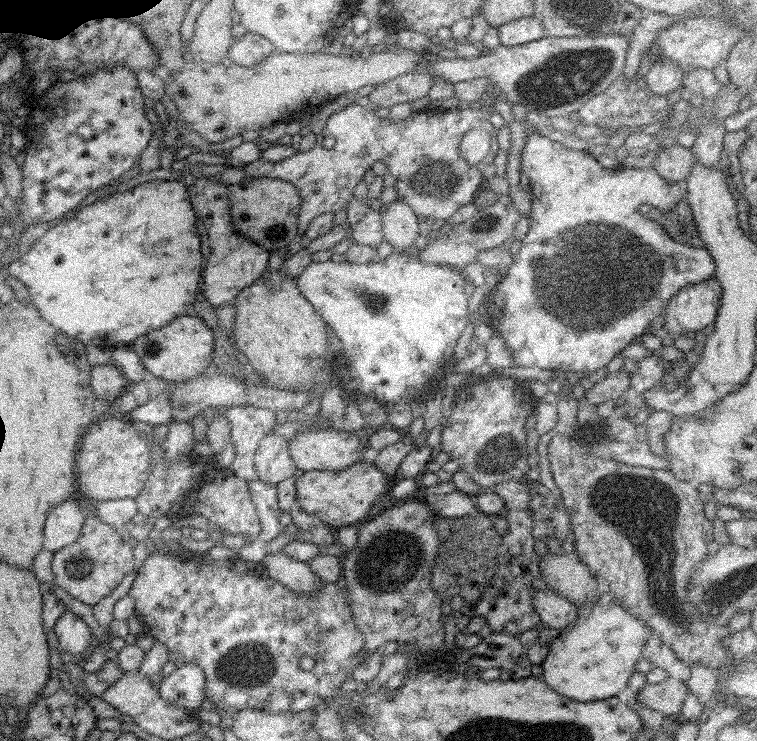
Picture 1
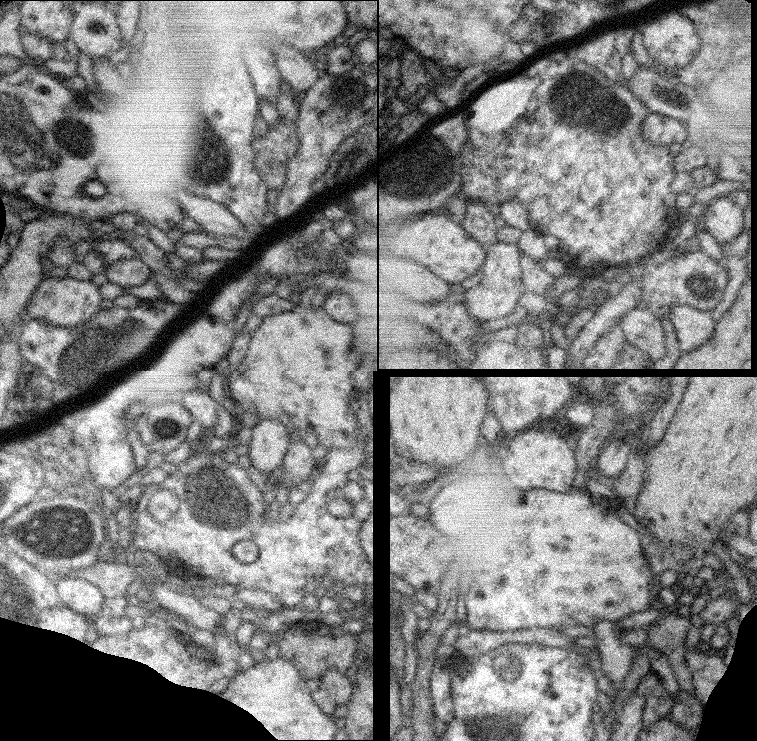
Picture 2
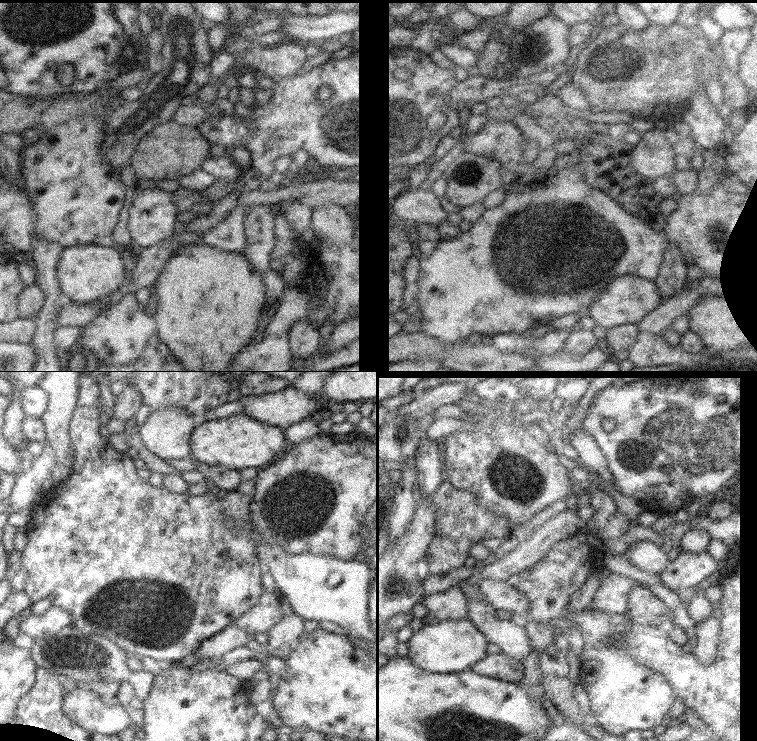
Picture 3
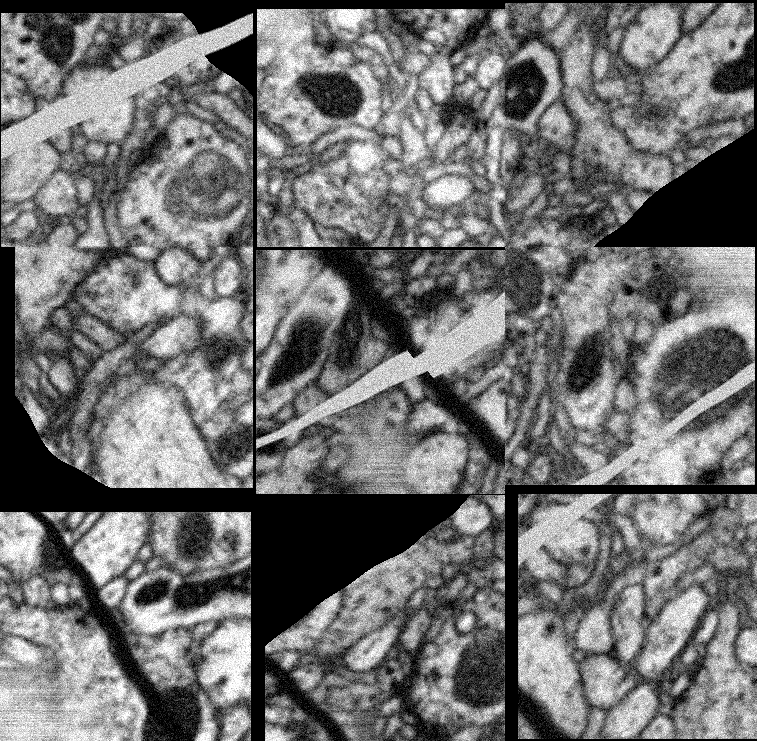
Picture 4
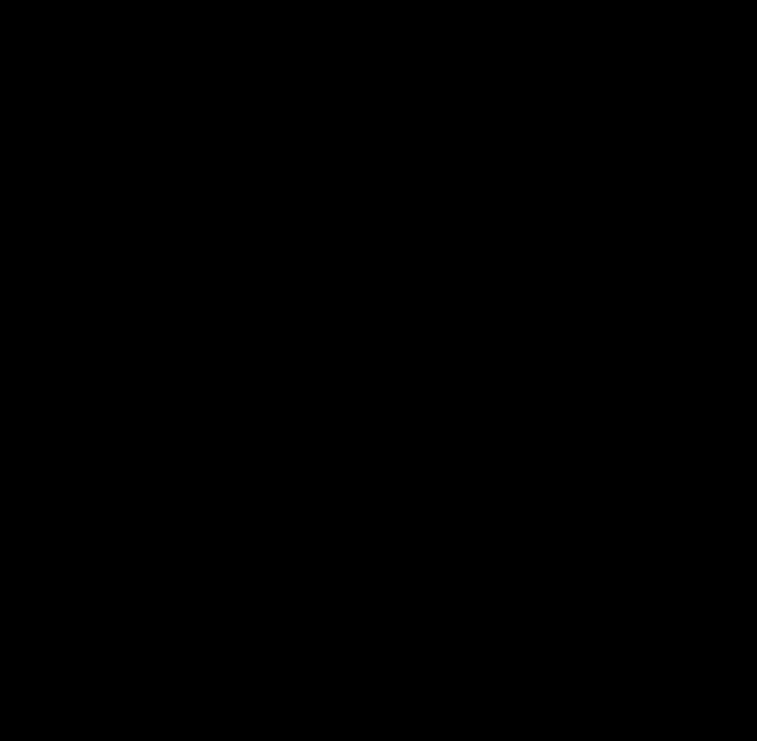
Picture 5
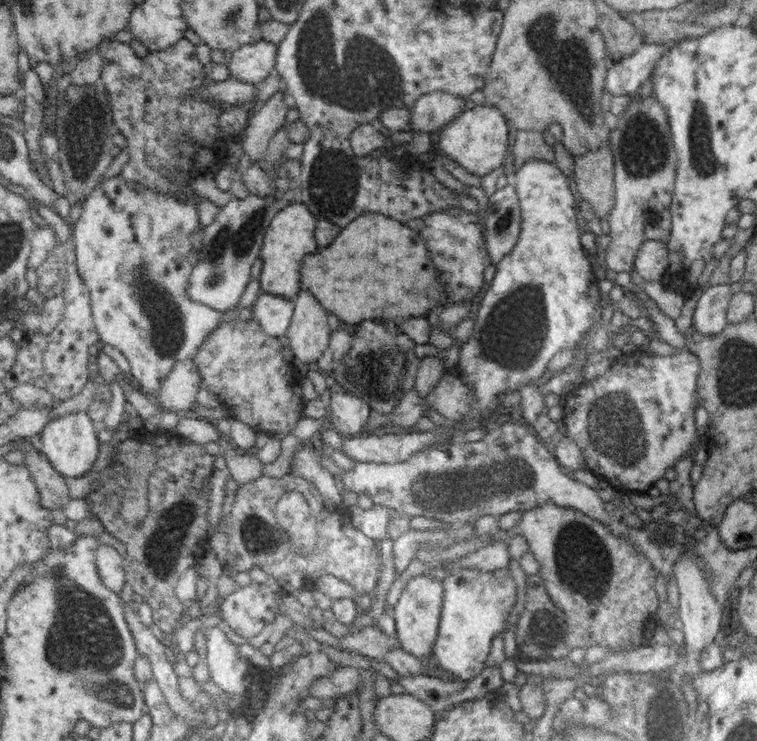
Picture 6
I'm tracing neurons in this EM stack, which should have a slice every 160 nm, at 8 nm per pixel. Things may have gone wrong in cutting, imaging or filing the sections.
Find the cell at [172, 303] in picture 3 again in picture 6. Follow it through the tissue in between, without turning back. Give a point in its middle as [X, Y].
[377, 268]

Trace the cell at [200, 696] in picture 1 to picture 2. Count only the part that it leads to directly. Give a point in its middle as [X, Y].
[659, 129]

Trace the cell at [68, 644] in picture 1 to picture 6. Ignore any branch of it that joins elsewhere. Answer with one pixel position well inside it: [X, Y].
[158, 23]

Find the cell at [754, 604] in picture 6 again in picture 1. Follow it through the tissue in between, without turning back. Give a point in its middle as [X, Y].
[510, 0]

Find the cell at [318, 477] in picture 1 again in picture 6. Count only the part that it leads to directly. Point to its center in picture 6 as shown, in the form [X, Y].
[290, 237]

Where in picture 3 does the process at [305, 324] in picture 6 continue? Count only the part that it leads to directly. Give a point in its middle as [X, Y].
[284, 408]

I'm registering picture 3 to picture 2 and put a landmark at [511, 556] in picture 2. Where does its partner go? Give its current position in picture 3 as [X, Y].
[91, 176]

